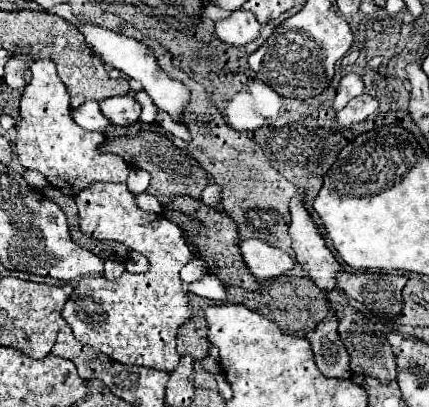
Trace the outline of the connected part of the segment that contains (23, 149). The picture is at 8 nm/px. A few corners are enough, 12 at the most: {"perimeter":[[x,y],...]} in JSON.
{"perimeter":[[52,60],[20,100],[16,156],[68,196],[126,182],[104,134],[78,126]]}

